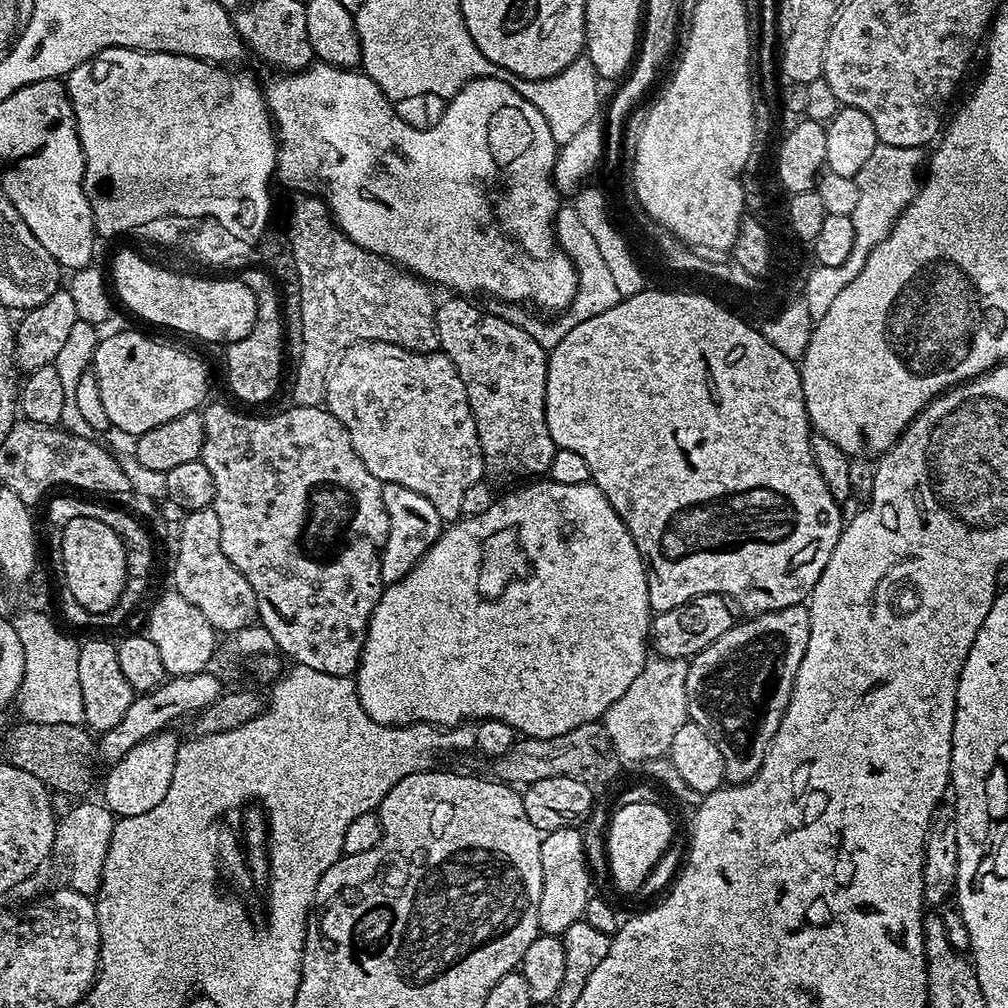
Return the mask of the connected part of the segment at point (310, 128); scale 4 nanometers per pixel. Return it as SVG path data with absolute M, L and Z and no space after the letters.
M313 62L303 72L280 74L266 86L266 107L274 121L278 133L278 148L284 151L285 160L277 159L274 172L288 188L297 188L300 194L319 196L332 212L332 218L358 246L370 250L374 254L384 256L394 264L420 277L433 285L445 284L448 288L457 288L457 293L489 292L488 296L499 301L527 302L533 300L540 308L548 312L560 314L571 307L577 292L575 266L567 253L556 242L553 221L558 209L558 193L552 180L555 168L558 145L547 126L546 118L518 92L511 83L500 80L496 76L483 76L480 80L471 80L462 91L447 101L440 121L431 126L416 129L407 125L396 113L396 105L388 99L381 88L372 81L363 70L351 68L335 68L333 64Z

